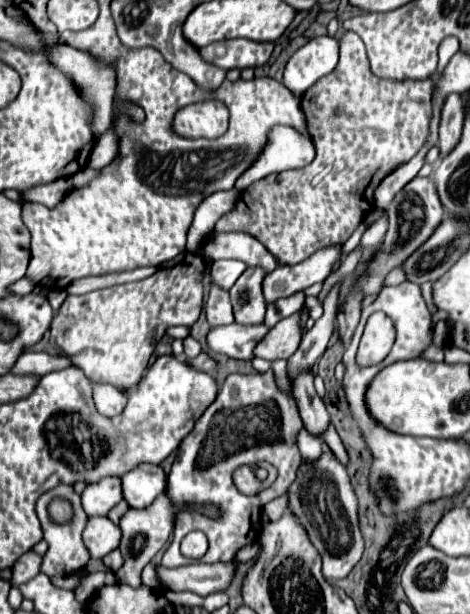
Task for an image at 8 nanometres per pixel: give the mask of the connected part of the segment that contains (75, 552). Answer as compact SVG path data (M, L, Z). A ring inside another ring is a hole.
M58 485L54 487L52 491L44 493L40 499L38 499L38 519L42 523L42 531L44 531L44 539L48 541L48 553L44 555L44 561L42 561L42 573L46 573L48 577L54 577L54 575L70 575L74 571L82 571L90 559L90 553L88 549L84 547L82 543L82 529L88 521L88 515L82 511L82 505L80 505L80 495L74 493L74 489L70 485ZM54 497L76 497L76 517L72 517L68 523L54 523L48 515L48 507L50 507L50 501Z

